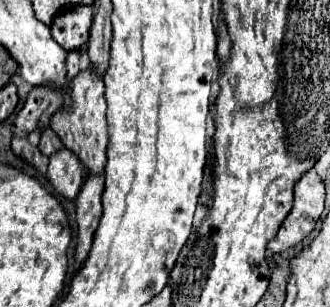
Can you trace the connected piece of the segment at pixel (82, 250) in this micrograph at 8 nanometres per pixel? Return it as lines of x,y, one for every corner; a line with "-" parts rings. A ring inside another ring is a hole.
105,177
85,179
75,205
77,205
77,245
75,245
75,269
83,265
89,255
93,233
101,219
101,195

